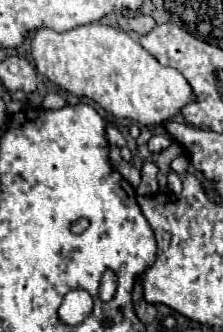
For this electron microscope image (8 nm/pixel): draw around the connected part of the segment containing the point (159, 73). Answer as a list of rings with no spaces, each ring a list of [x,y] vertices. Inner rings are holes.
[[[89,23],[67,33],[41,27],[31,39],[31,57],[37,71],[51,83],[73,95],[93,99],[119,119],[133,119],[141,125],[159,125],[193,99],[189,83],[177,69],[161,65],[135,37],[117,27]]]

